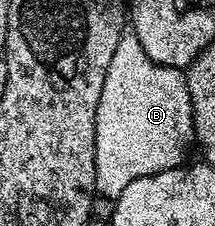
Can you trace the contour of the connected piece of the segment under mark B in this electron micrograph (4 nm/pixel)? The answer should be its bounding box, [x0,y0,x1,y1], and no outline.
[95,29,195,199]

